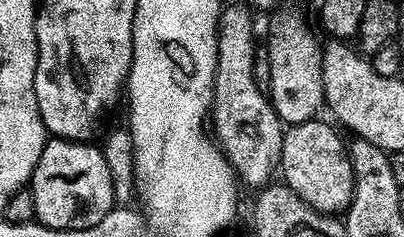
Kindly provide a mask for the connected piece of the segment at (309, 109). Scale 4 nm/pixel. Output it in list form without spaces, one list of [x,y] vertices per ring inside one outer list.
[[[284,18],[272,26],[272,35],[266,43],[270,60],[270,88],[267,93],[281,122],[295,124],[310,122],[324,106],[322,84],[322,42],[300,18]]]

